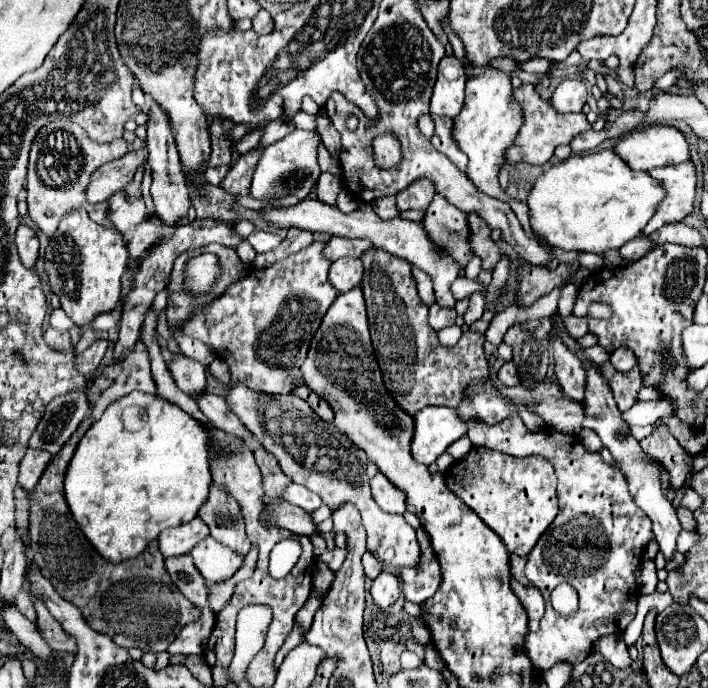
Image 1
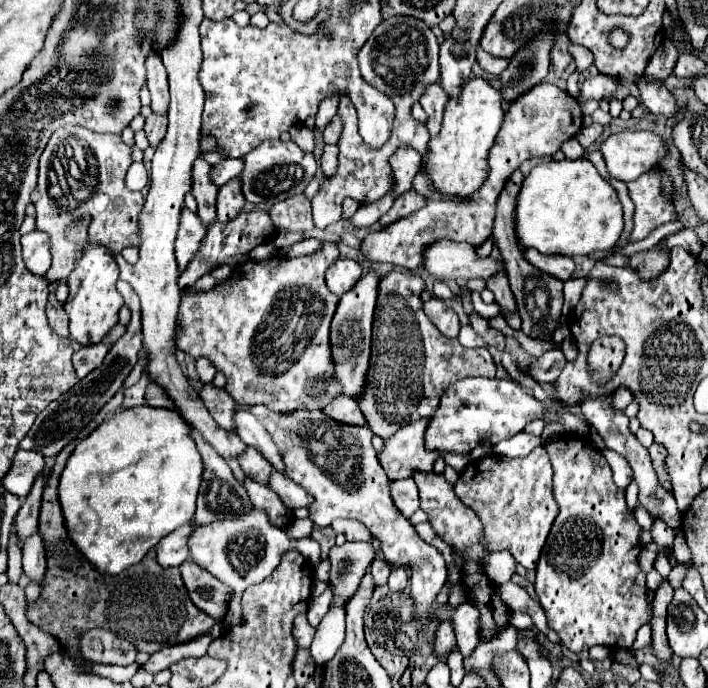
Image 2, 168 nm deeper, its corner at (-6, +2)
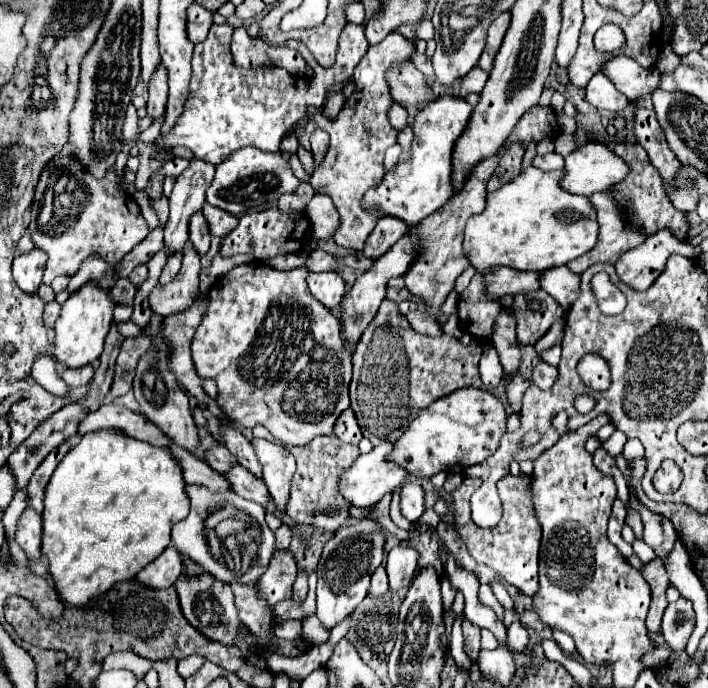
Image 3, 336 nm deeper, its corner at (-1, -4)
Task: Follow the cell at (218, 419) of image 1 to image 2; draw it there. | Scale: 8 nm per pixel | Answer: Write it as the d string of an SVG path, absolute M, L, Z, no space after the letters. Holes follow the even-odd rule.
M248 410L236 412L236 426L238 426L238 436L244 444L254 446L258 452L264 454L264 458L268 462L272 462L272 466L278 472L284 472L284 462L282 462L282 456L280 456L272 436L264 430L264 426Z

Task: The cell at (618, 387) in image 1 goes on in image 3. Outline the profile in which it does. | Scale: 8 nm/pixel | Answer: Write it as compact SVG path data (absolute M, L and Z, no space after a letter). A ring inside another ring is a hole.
M616 430L602 446L613 458L622 453L627 437L619 430Z

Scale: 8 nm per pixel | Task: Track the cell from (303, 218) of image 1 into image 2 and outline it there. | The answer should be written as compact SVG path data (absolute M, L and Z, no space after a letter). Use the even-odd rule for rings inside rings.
M436 242L428 254L424 254L424 268L434 278L452 278L452 280L472 280L490 276L504 270L504 262L494 258L478 258L474 248L466 242Z

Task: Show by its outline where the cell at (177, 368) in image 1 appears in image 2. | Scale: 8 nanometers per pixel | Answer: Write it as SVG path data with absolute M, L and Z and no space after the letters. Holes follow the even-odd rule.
M202 384L200 388L200 398L204 400L210 416L216 420L218 426L222 426L228 432L236 432L236 402L224 388L214 388L212 384Z

